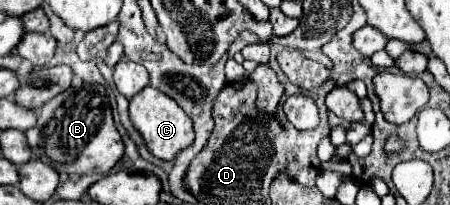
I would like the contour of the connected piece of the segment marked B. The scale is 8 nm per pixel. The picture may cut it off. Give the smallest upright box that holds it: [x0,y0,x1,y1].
[25,84,125,174]

